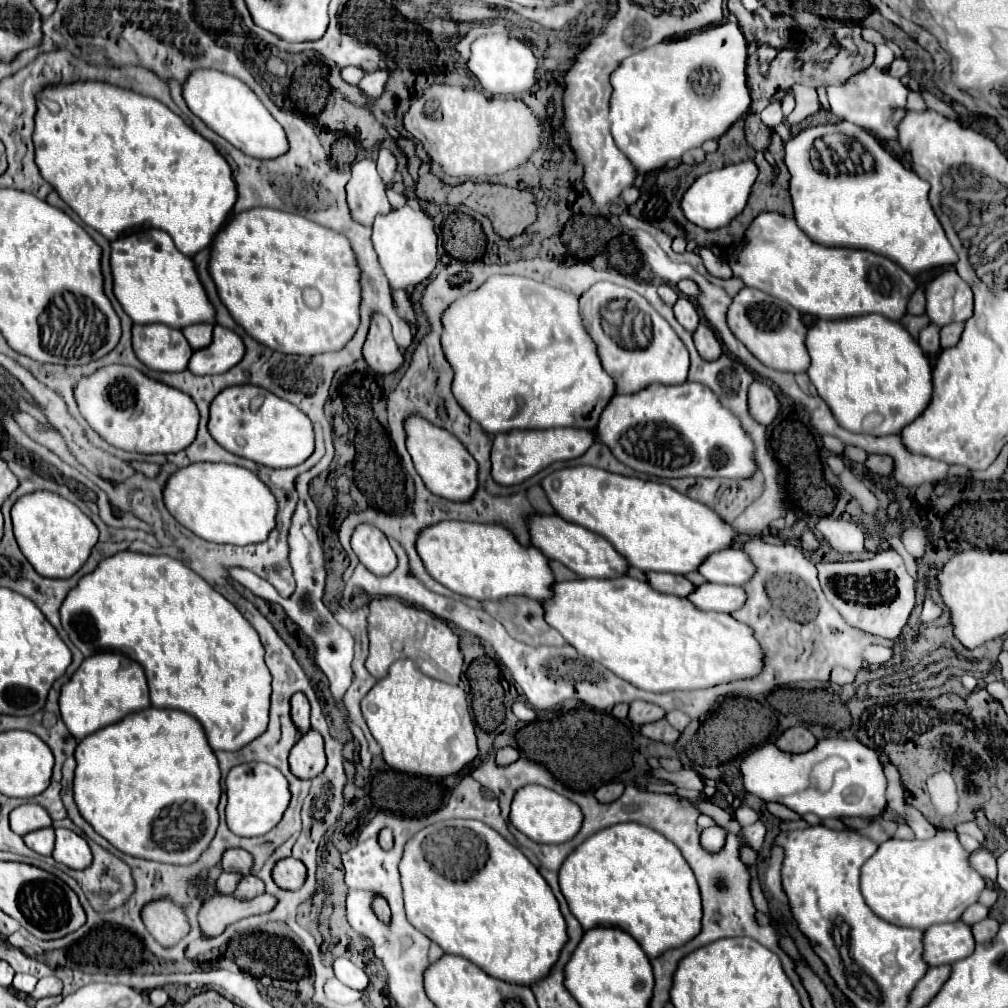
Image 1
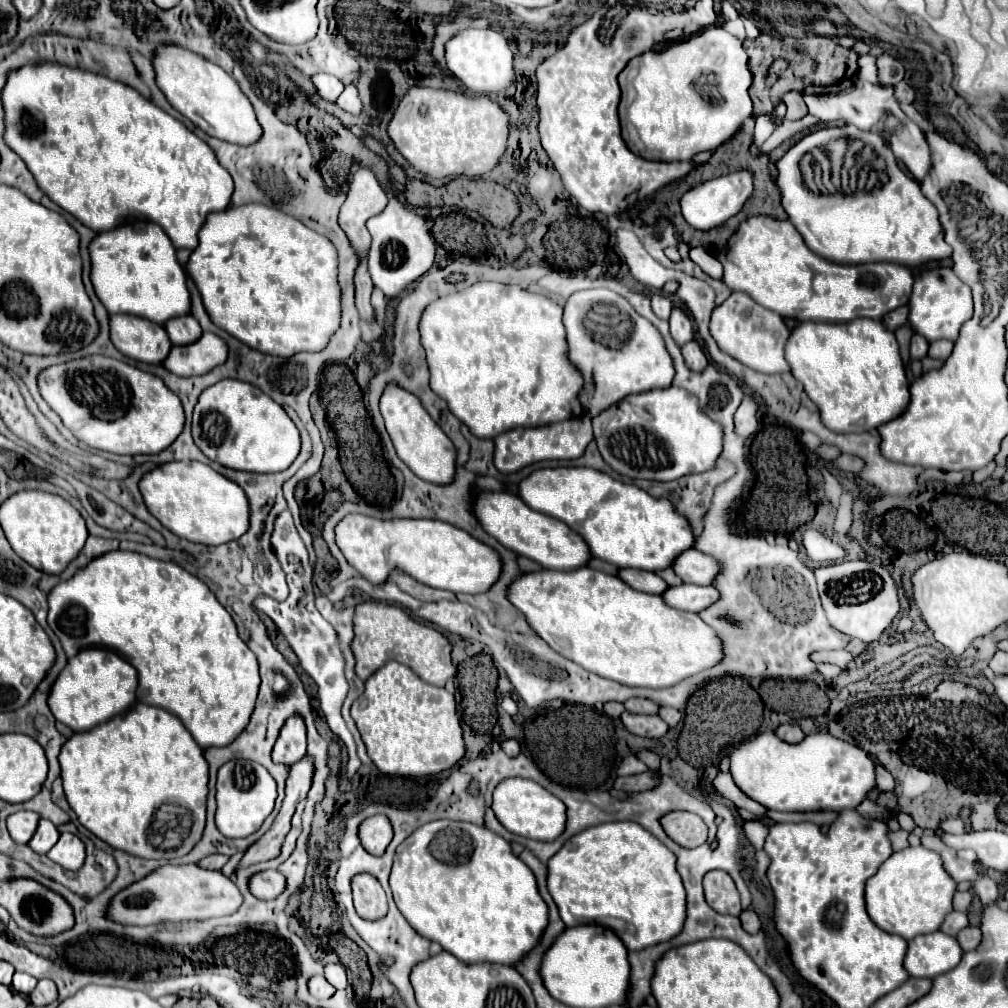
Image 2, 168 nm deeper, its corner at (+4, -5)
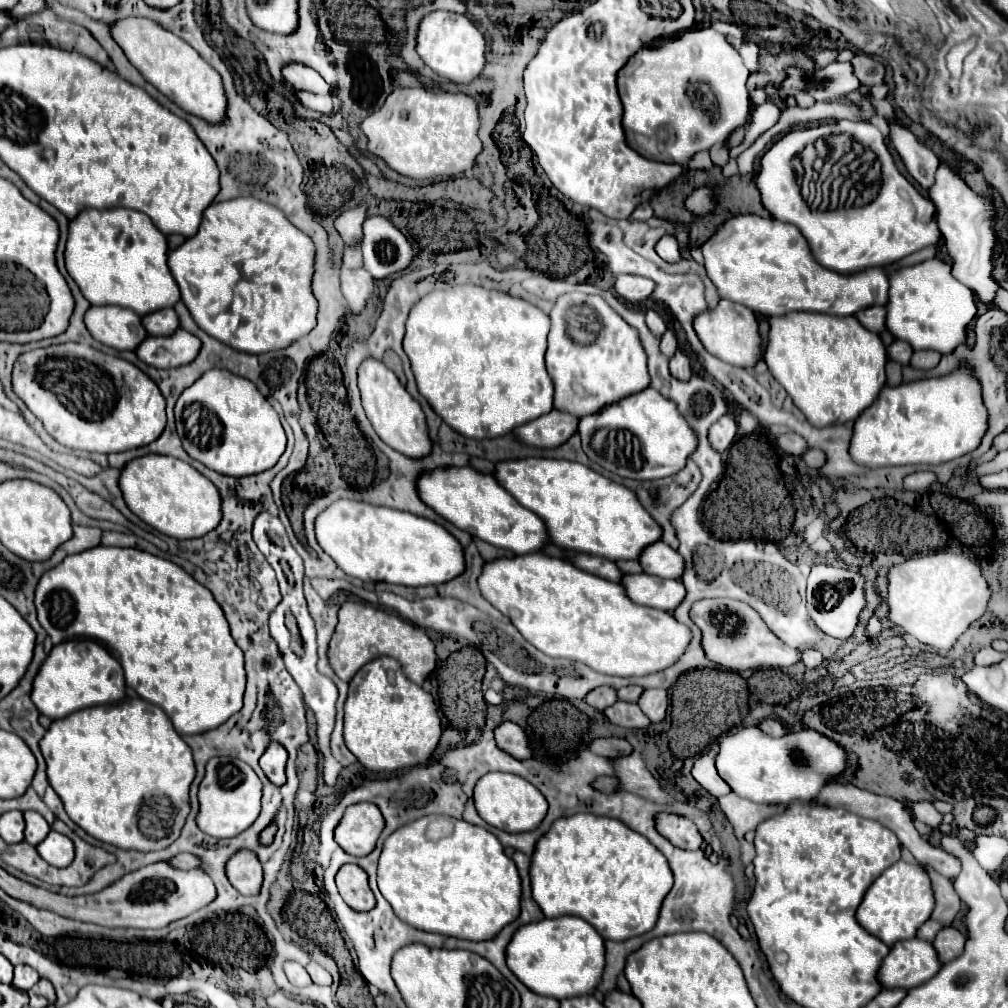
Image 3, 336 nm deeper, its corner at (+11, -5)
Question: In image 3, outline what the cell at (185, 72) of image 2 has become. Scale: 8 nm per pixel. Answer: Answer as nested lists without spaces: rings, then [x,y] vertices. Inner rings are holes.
[[[124,18],[124,22],[116,22],[110,30],[112,38],[122,46],[124,54],[128,54],[128,60],[140,70],[146,82],[160,90],[168,100],[208,124],[220,126],[228,120],[228,100],[222,76],[202,56],[198,56],[190,44],[148,18]]]

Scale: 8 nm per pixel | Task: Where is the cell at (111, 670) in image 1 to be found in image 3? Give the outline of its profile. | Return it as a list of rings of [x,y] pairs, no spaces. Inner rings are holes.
[[[74,640],[62,642],[62,646],[54,646],[42,664],[42,670],[34,678],[32,688],[32,702],[40,714],[50,716],[52,720],[66,718],[84,708],[110,706],[120,702],[124,696],[126,684],[120,662],[94,640]]]

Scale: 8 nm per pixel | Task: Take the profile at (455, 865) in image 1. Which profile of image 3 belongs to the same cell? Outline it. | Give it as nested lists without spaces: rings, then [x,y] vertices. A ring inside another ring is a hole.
[[[430,814],[398,828],[384,842],[378,864],[378,888],[402,922],[424,932],[470,942],[494,940],[520,914],[520,874],[516,864],[504,854],[504,846],[492,832],[450,816]]]

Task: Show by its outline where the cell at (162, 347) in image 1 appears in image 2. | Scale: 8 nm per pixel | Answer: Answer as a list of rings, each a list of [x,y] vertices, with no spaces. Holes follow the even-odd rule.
[[[129,314],[109,316],[109,336],[119,352],[147,364],[161,364],[171,348],[163,326]]]

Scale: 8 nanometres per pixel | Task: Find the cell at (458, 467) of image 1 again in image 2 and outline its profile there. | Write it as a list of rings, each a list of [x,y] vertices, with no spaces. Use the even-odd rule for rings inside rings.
[[[391,382],[381,394],[379,410],[397,450],[397,456],[413,470],[413,474],[433,484],[449,484],[455,476],[455,446],[445,436],[445,432],[429,418],[421,400]]]

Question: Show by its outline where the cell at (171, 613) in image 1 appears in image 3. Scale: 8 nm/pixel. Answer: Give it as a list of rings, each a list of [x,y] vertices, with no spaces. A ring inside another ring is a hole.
[[[98,546],[98,548],[84,550],[80,554],[74,554],[74,556],[64,558],[54,570],[46,572],[40,578],[40,582],[36,586],[36,610],[38,610],[38,622],[48,632],[48,636],[52,638],[52,644],[54,646],[58,646],[62,642],[68,642],[72,636],[74,638],[92,638],[92,640],[102,642],[106,646],[106,650],[122,664],[124,676],[126,676],[126,686],[132,688],[132,690],[136,690],[136,694],[142,700],[160,706],[166,712],[166,716],[170,718],[170,722],[176,728],[176,732],[182,734],[182,736],[210,732],[210,730],[218,728],[220,724],[224,724],[230,716],[234,716],[242,708],[242,696],[244,696],[244,686],[246,686],[244,654],[242,654],[242,650],[236,646],[236,642],[230,636],[230,630],[228,630],[228,622],[224,618],[224,612],[222,612],[222,608],[218,606],[218,602],[214,600],[212,592],[206,586],[202,586],[200,582],[196,582],[190,574],[186,574],[180,566],[176,566],[170,560],[152,556],[152,554],[142,552],[142,550],[136,550],[136,548],[108,548],[108,546]]]

